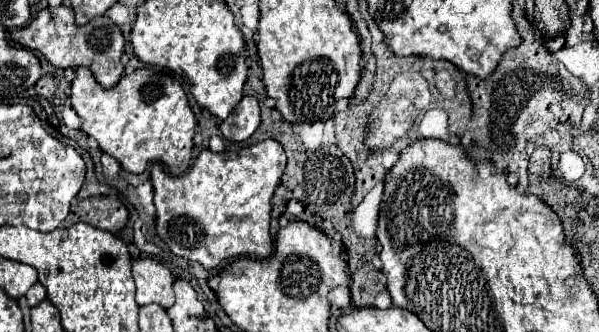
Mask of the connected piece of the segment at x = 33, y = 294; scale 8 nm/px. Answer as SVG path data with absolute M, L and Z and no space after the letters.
M36 283L34 287L30 287L30 289L28 289L26 299L28 299L28 305L30 305L30 307L38 305L42 299L46 299L46 289L44 289L40 283Z

